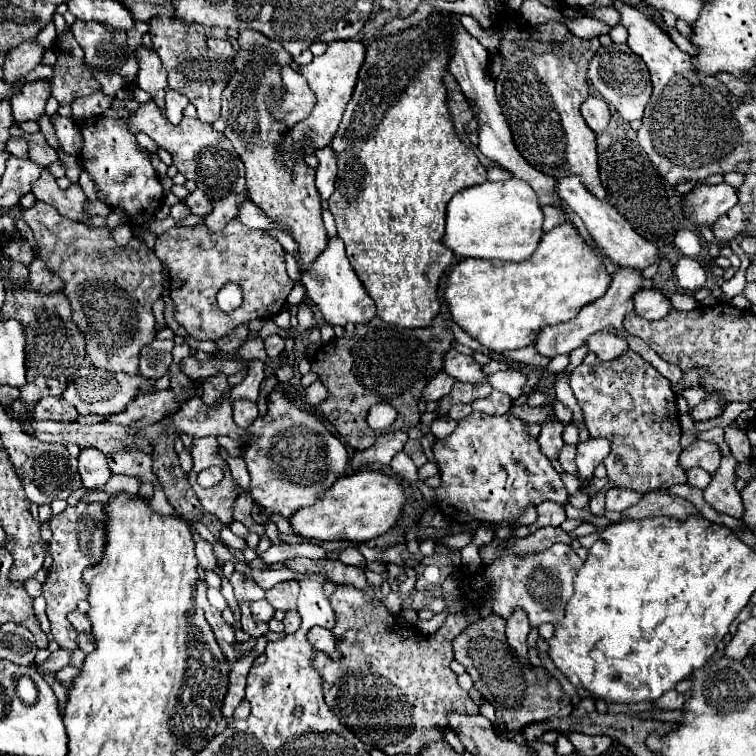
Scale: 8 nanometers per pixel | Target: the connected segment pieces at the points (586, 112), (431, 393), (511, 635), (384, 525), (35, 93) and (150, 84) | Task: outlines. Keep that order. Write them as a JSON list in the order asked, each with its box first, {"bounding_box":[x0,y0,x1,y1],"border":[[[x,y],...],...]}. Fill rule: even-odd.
[{"bounding_box":[582,95,610,133],"border":[[[590,95],[584,103],[582,103],[582,117],[588,123],[588,127],[594,133],[602,133],[610,121],[610,109],[608,103],[596,95]]]},{"bounding_box":[422,371,454,401],"border":[[[440,371],[440,373],[426,385],[422,397],[424,397],[424,401],[440,401],[442,397],[446,397],[446,395],[450,393],[452,385],[454,385],[452,377],[448,377],[448,373]]]},{"bounding_box":[506,609,530,665],"border":[[[516,609],[512,613],[512,617],[508,617],[508,621],[506,621],[506,637],[508,637],[508,645],[512,649],[516,649],[520,661],[524,661],[526,665],[530,665],[530,661],[528,661],[528,643],[526,643],[528,633],[530,633],[530,625],[528,625],[526,613]]]},{"bounding_box":[290,469,406,541],"border":[[[364,469],[346,477],[340,477],[332,489],[324,493],[314,507],[304,507],[290,517],[290,523],[296,533],[306,539],[320,541],[370,541],[390,527],[402,517],[406,503],[404,487],[384,471]]]},{"bounding_box":[10,79,50,121],"border":[[[46,79],[26,83],[22,91],[12,95],[10,99],[14,121],[36,121],[44,113],[48,97],[50,97],[50,85]]]},{"bounding_box":[136,45,168,107],"border":[[[140,45],[136,49],[136,59],[140,61],[140,73],[136,77],[136,85],[148,91],[154,97],[154,103],[164,107],[164,95],[168,93],[168,75],[164,73],[164,65],[152,47]]]}]

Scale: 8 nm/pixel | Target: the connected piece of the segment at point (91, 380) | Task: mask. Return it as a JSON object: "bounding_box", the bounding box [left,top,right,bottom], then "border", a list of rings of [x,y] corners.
{"bounding_box":[62,367,156,415],"border":[[[84,367],[80,369],[80,373],[76,373],[70,381],[68,387],[64,389],[62,397],[72,403],[76,407],[76,411],[80,415],[114,415],[114,413],[122,413],[122,409],[126,409],[128,403],[134,401],[134,397],[138,395],[146,395],[152,393],[156,385],[156,379],[148,379],[144,375],[126,375],[126,373],[108,373],[106,369],[96,369],[96,367]]]}

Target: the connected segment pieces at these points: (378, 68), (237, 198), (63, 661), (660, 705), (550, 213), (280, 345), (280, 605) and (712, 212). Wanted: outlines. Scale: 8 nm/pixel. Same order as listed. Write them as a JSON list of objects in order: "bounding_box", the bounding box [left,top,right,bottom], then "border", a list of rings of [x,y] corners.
[{"bounding_box":[328,27,486,329],"border":[[[410,27],[402,33],[368,43],[368,57],[360,69],[354,95],[330,143],[338,157],[336,191],[328,209],[346,243],[346,255],[364,289],[376,303],[382,321],[410,329],[428,327],[440,313],[440,279],[456,255],[442,241],[446,205],[462,189],[486,181],[480,159],[456,135],[446,107],[442,75],[448,65],[448,41],[436,27]]]},{"bounding_box":[204,191,248,231],"border":[[[244,191],[244,193],[232,193],[232,195],[216,201],[216,203],[214,203],[214,211],[204,217],[204,225],[206,225],[210,231],[224,229],[224,225],[238,215],[240,205],[242,205],[242,201],[246,201],[246,199],[248,199],[248,191]]]},{"bounding_box":[34,649,72,677],"border":[[[58,649],[58,651],[54,651],[42,665],[34,665],[34,667],[36,667],[38,673],[54,677],[54,673],[58,673],[62,667],[70,665],[70,655],[72,655],[72,651],[68,651],[68,649]]]},{"bounding_box":[653,689,690,710],"border":[[[672,689],[653,702],[653,707],[664,710],[678,710],[683,707],[688,697],[690,697],[688,693],[681,694]]]},{"bounding_box":[542,205,566,231],"border":[[[548,205],[548,207],[542,207],[542,211],[544,211],[544,225],[542,225],[544,231],[550,231],[556,225],[560,225],[560,223],[566,221],[566,215],[564,215],[564,211],[560,207]]]},{"bounding_box":[264,333,284,357],"border":[[[278,333],[266,337],[266,339],[264,339],[264,345],[266,345],[268,357],[276,357],[276,355],[280,355],[280,353],[284,351],[284,339],[282,339]]]},{"bounding_box":[266,581,298,611],"border":[[[298,581],[278,583],[274,589],[266,591],[266,599],[270,601],[270,605],[282,611],[296,609],[296,597],[298,597]]]},{"bounding_box":[684,183,736,225],"border":[[[728,183],[698,185],[684,197],[684,213],[690,215],[694,225],[712,225],[720,215],[736,205],[736,187]]]}]

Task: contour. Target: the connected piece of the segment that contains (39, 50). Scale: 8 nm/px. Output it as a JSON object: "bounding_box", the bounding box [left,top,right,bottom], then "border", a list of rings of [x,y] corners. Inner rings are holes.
{"bounding_box":[4,39,46,87],"border":[[[36,39],[26,41],[24,45],[18,45],[16,49],[10,49],[4,61],[4,81],[16,87],[20,77],[24,77],[42,61],[44,51],[46,49]]]}

